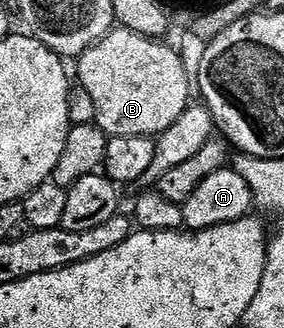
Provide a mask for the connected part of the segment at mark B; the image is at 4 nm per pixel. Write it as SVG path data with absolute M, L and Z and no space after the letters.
M114 29L102 42L79 56L79 86L90 95L96 110L96 126L110 137L142 137L150 135L158 137L190 106L188 99L188 83L190 87L190 71L184 68L184 59L172 47L167 47L160 39L148 39L127 29Z

